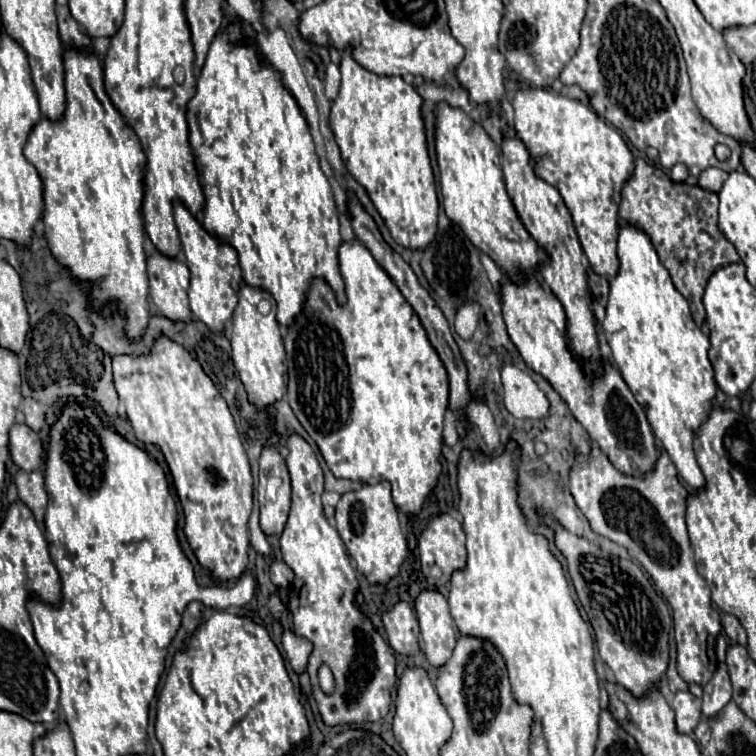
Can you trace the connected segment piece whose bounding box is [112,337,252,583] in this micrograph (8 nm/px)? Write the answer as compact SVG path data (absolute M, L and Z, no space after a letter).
M160 337L156 347L146 357L118 355L112 359L114 383L120 401L126 407L128 419L136 437L144 443L156 445L172 473L172 483L184 511L184 535L190 543L198 563L222 583L234 583L248 565L248 519L252 511L252 473L244 453L234 419L224 397L220 397L212 379L202 371L200 363L178 343Z

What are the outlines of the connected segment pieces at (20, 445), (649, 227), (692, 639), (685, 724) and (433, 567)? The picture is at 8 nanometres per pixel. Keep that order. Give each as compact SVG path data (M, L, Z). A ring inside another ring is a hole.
M14 425L10 429L10 453L12 461L26 473L38 471L42 465L44 445L30 427L26 425Z
M636 157L634 163L634 171L622 187L618 215L622 221L632 223L648 233L662 265L672 275L674 287L690 303L696 325L702 325L706 317L702 295L708 273L712 273L712 269L718 269L720 265L740 261L734 245L724 237L718 227L716 193L706 191L698 185L690 187L686 183L672 183L672 179L662 169L646 163L640 157ZM672 249L676 249L676 253L672 253Z
M590 441L588 453L576 451L574 455L574 465L570 469L570 493L578 509L590 521L592 531L630 549L630 553L648 571L658 591L666 597L674 611L678 673L686 683L704 687L714 675L714 659L708 649L716 645L722 625L718 613L712 609L708 583L698 575L694 565L694 553L684 523L688 491L678 481L678 471L664 447L660 447L660 457L654 467L642 477L634 477L618 471L606 453Z
M678 691L672 701L672 709L676 713L676 731L692 733L700 721L700 699L690 691Z
M436 517L420 535L418 551L422 573L430 587L442 587L450 581L454 571L466 567L466 535L462 525L450 517Z

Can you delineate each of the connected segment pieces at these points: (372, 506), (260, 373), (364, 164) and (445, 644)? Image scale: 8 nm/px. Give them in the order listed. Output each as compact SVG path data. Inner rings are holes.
M388 481L368 483L358 491L344 493L336 505L336 529L346 545L348 555L356 561L358 573L366 575L370 585L386 585L398 575L408 547L400 529L398 511L392 503Z
M242 283L240 301L238 301L238 307L232 317L232 333L230 333L234 367L244 383L244 389L248 393L248 401L258 411L280 401L286 395L286 387L288 387L286 353L284 353L284 345L282 345L280 327L274 317L274 303L272 303L272 311L268 315L262 315L258 311L258 303L262 299L266 299L266 293Z
M350 49L342 53L340 73L342 73L342 85L340 85L338 99L332 103L330 127L340 147L342 161L350 171L350 175L366 189L368 197L372 199L374 207L384 219L392 239L406 249L424 251L430 245L430 241L436 237L436 229L438 229L438 193L436 193L434 173L432 173L430 157L426 149L424 123L420 115L422 97L402 77L376 75L364 69L362 65L358 65L352 59Z
M422 591L422 593L418 595L418 599L416 599L416 613L418 613L418 621L420 621L420 631L424 633L422 651L426 653L426 657L428 657L428 661L430 661L430 665L432 665L432 667L436 667L436 669L440 669L440 667L444 667L444 665L448 663L448 659L452 657L452 651L454 651L454 647L456 647L456 639L460 636L466 635L460 635L460 633L458 633L458 628L456 627L456 623L454 623L454 619L452 619L452 615L450 613L448 599L446 597L442 597L438 591Z

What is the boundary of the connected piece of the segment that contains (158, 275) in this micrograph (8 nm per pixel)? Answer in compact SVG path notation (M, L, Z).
M160 253L148 257L150 299L158 313L174 323L192 321L188 289L190 271L180 259L168 259Z

